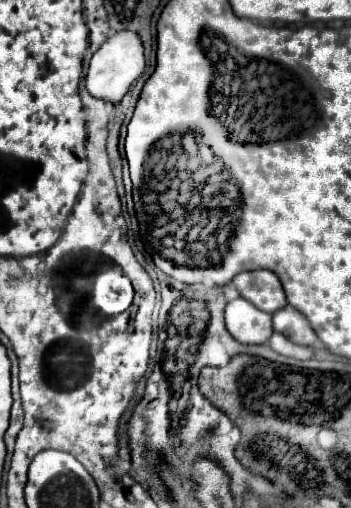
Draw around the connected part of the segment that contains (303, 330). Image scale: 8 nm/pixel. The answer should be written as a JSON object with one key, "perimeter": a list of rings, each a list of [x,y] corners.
{"perimeter":[[[290,304],[286,308],[274,312],[272,328],[276,332],[286,334],[296,344],[304,344],[304,346],[316,344],[316,336],[314,336],[314,330],[310,328],[310,322],[302,316],[302,312],[292,308]]]}

